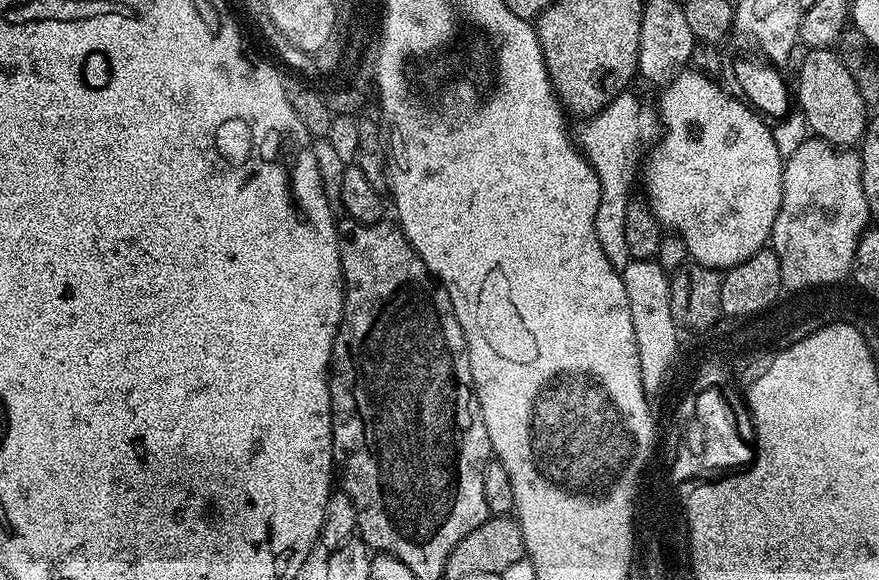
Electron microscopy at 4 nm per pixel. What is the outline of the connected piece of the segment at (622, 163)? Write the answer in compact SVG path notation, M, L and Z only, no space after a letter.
M635 91L620 92L608 104L587 121L580 132L579 147L592 169L600 179L600 201L596 215L598 242L618 270L623 270L630 259L626 250L626 210L630 203L628 187L632 184L632 174L638 168L636 154L640 148L640 100Z

